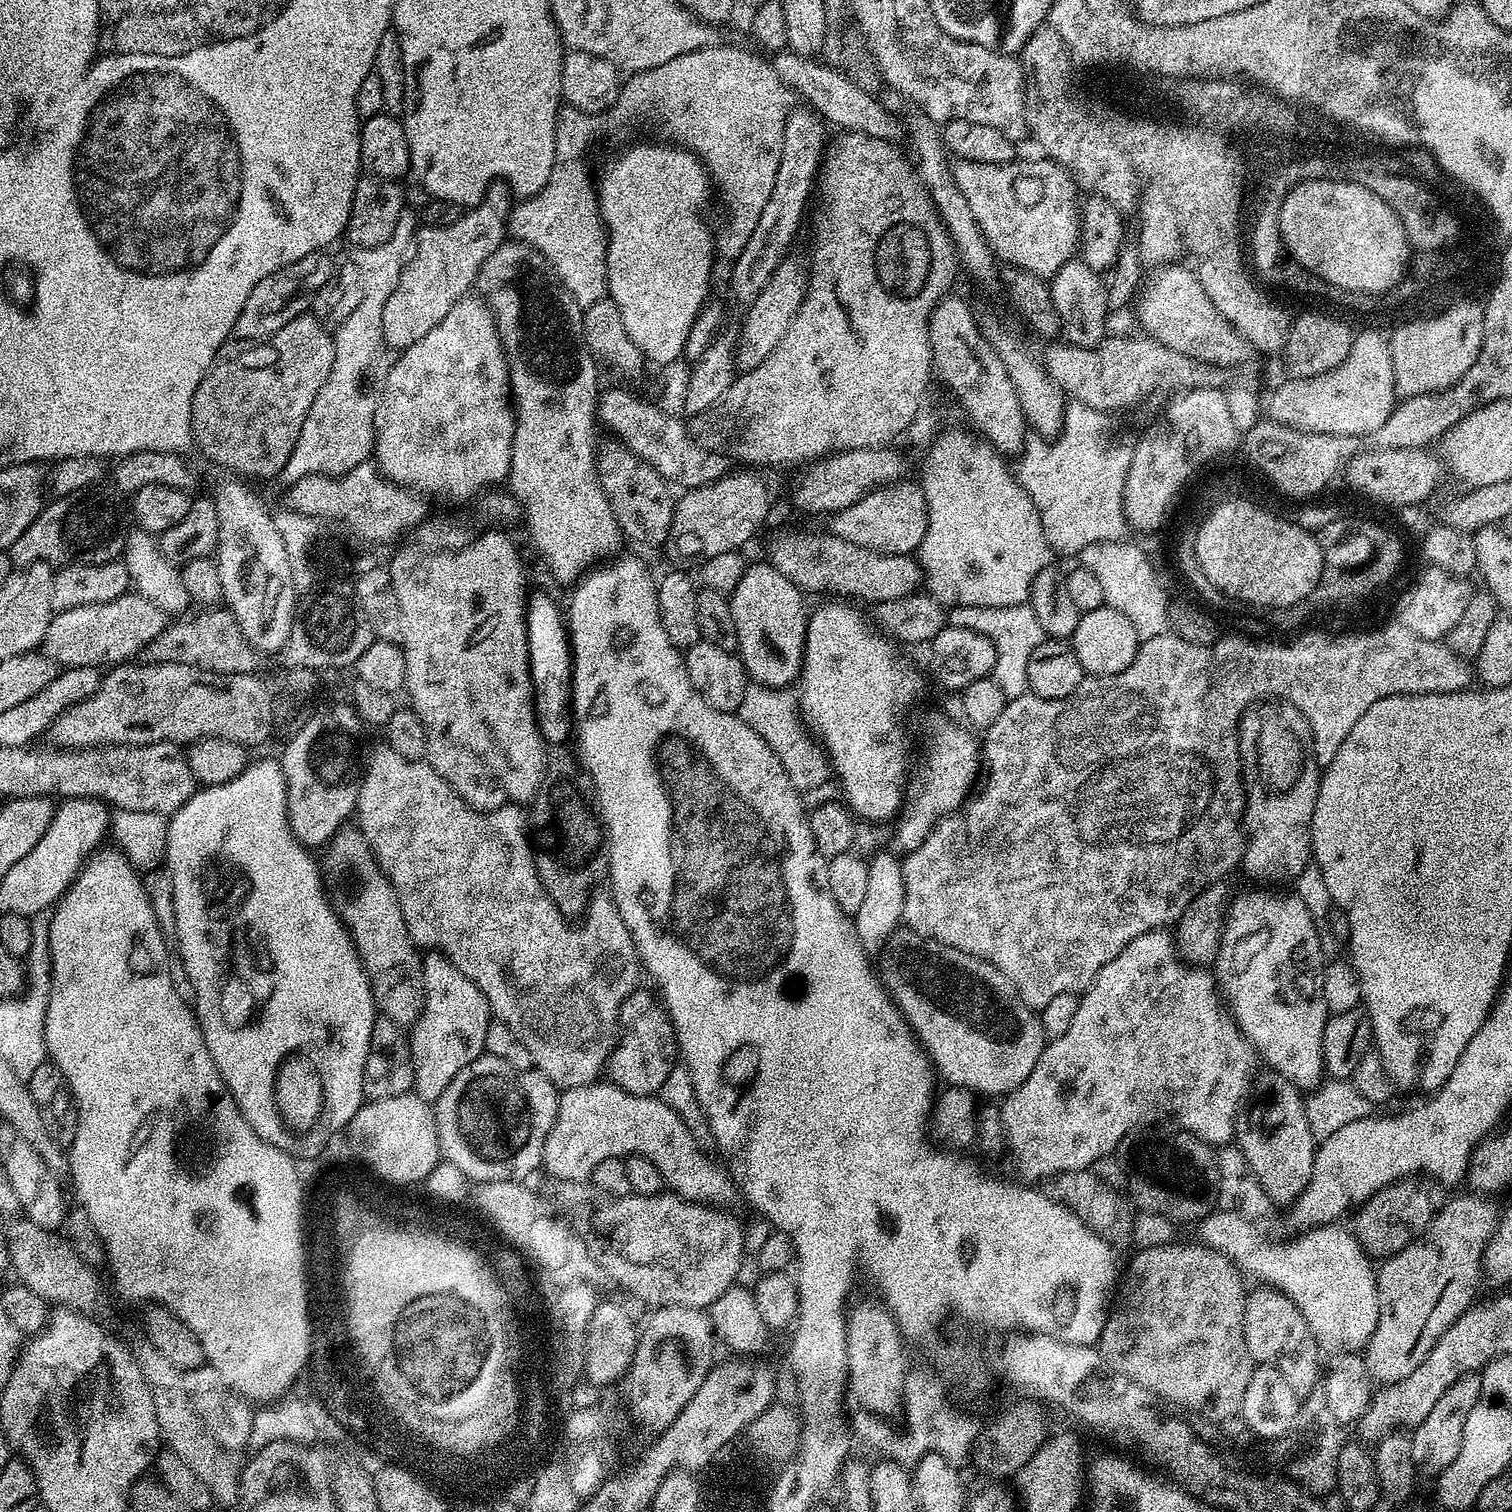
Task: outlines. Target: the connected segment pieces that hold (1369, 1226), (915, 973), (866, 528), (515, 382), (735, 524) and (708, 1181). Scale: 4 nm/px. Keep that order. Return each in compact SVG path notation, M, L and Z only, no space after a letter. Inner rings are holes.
M1409 1178L1406 1180L1399 1180L1390 1186L1386 1186L1382 1190L1378 1190L1372 1195L1369 1200L1361 1204L1355 1213L1356 1222L1352 1225L1352 1230L1355 1238L1361 1245L1363 1245L1365 1252L1369 1257L1387 1258L1394 1253L1400 1252L1408 1245L1409 1241L1415 1240L1417 1236L1428 1228L1428 1224L1439 1212L1444 1205L1446 1199L1446 1188L1443 1184L1437 1184L1431 1178Z
M907 926L892 933L880 949L878 959L884 987L916 1033L917 1040L923 1044L937 1077L945 1085L969 1088L975 1094L985 1092L988 1098L1003 1098L1030 1078L1030 1070L1038 1066L1046 1037L1039 1015L1020 1001L1006 974L982 958L974 958L962 950L939 944L937 940L925 940Z
M911 479L897 480L894 484L887 484L868 492L852 506L846 506L842 511L831 517L830 531L838 538L846 538L846 542L854 542L854 546L862 546L866 550L874 550L882 554L915 553L920 547L922 538L926 538L928 525L928 511L926 510L926 494L919 483L911 484Z
M519 242L500 244L498 250L482 262L474 288L492 309L496 333L500 335L504 353L508 355L516 425L510 450L507 491L522 509L522 520L528 523L528 536L536 547L535 555L550 566L558 583L562 586L575 585L585 572L613 559L621 551L620 543L626 540L596 473L598 364L582 334L583 311L561 286L560 279L553 274L542 254Z
M740 470L744 472L729 471L728 475L712 484L701 488L690 488L683 493L684 497L676 500L676 513L670 526L670 534L664 541L663 551L668 551L668 556L673 560L673 565L699 566L705 560L715 558L717 554L726 554L743 549L743 544L759 530L764 524L764 519L772 512L772 503L776 500L776 484L767 480L760 470Z
M593 1082L565 1088L559 1093L558 1114L554 1126L544 1143L543 1171L548 1171L556 1180L588 1180L594 1166L606 1158L623 1158L625 1156L645 1156L658 1166L665 1185L683 1200L692 1200L695 1204L709 1206L732 1206L738 1200L738 1189L729 1173L719 1163L708 1157L709 1153L694 1142L686 1122L666 1106L656 1096L639 1096L622 1090L611 1082Z

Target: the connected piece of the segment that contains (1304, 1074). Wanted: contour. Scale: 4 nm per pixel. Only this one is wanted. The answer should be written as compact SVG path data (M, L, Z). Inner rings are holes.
M1288 890L1264 891L1268 892L1244 892L1231 897L1224 930L1220 934L1221 946L1214 961L1218 984L1226 997L1227 1011L1255 1048L1257 1057L1263 1063L1265 1060L1275 1075L1286 1078L1294 1087L1315 1090L1326 1076L1322 1058L1322 1030L1330 1015L1322 994L1326 958L1318 946L1312 908L1304 905L1303 898L1284 892Z

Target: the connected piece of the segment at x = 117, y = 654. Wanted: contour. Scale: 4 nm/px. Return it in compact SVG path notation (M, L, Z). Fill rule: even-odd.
M130 590L126 595L114 598L114 602L74 606L74 610L55 613L46 630L42 651L44 655L49 656L51 660L56 661L57 665L64 668L73 668L74 666L100 668L105 666L104 664L115 666L139 657L140 651L150 642L154 642L154 638L158 638L158 634L162 634L165 625L166 613L158 606L154 606L154 602L150 602L139 592Z

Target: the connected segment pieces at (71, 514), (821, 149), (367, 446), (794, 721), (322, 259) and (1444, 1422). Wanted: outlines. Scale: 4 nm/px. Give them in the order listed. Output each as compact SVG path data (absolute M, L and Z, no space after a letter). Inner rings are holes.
M93 486L74 494L57 496L45 503L38 518L22 530L22 538L12 544L10 555L13 565L23 566L41 560L43 564L58 569L71 564L105 564L121 559L128 541L130 520L125 505L123 508L119 499L121 497L115 491L107 492L104 486Z
M793 107L786 118L786 126L782 134L782 154L778 162L778 174L774 178L774 190L770 190L770 202L766 202L766 207L762 209L762 215L758 217L758 226L746 238L746 246L742 246L742 254L731 265L732 268L732 296L741 306L753 304L758 298L760 291L765 288L771 280L774 270L784 261L784 257L789 255L792 243L796 240L796 231L800 228L800 223L804 220L804 211L808 208L808 199L813 199L814 185L818 180L820 165L826 151L826 136L824 140L824 128L826 124L823 119L811 107Z
M405 210L398 218L398 226L394 226L394 234L390 234L382 246L357 248L351 253L351 263L358 266L358 274L364 283L362 302L358 302L350 318L346 318L346 322L334 330L334 366L330 366L330 374L326 382L322 382L318 398L314 398L310 405L306 422L302 422L302 434L298 434L298 442L294 442L294 454L290 454L282 473L285 485L298 482L298 478L306 478L310 474L344 476L351 468L373 455L378 412L376 416L375 402L364 393L364 379L380 348L385 347L382 310L386 310L386 302L390 294L394 294L394 286L398 286L398 278L414 243L417 227L417 213L415 216L412 210Z
M750 682L742 696L737 715L766 739L767 745L778 754L786 776L801 794L809 794L808 792L822 787L827 782L832 772L827 755L805 728L797 693Z
M327 251L306 254L298 262L262 278L254 290L250 290L250 298L246 298L246 306L242 306L242 314L238 314L238 322L232 327L237 340L269 340L286 322L294 322L294 318L305 315L306 301L316 293L332 277L334 263Z
M1474 1372L1466 1373L1458 1378L1458 1382L1454 1382L1454 1386L1450 1386L1450 1390L1446 1390L1446 1394L1442 1394L1442 1398L1438 1398L1438 1403L1431 1408L1430 1414L1426 1414L1426 1418L1422 1418L1420 1425L1411 1429L1414 1466L1421 1477L1440 1476L1442 1470L1446 1470L1446 1466L1450 1466L1450 1462L1458 1458L1458 1450L1462 1450L1462 1430L1466 1430L1466 1418L1470 1410L1474 1410L1478 1394L1482 1394L1479 1375Z

